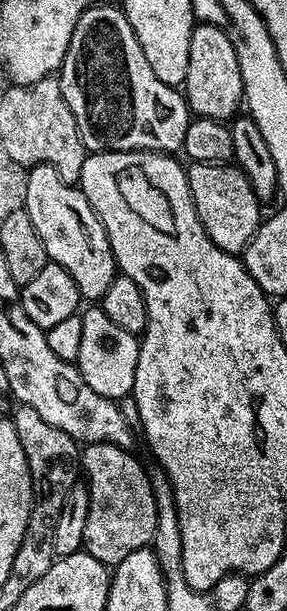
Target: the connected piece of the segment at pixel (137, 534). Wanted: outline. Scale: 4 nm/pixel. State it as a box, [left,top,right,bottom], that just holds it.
[80,444,156,566]

